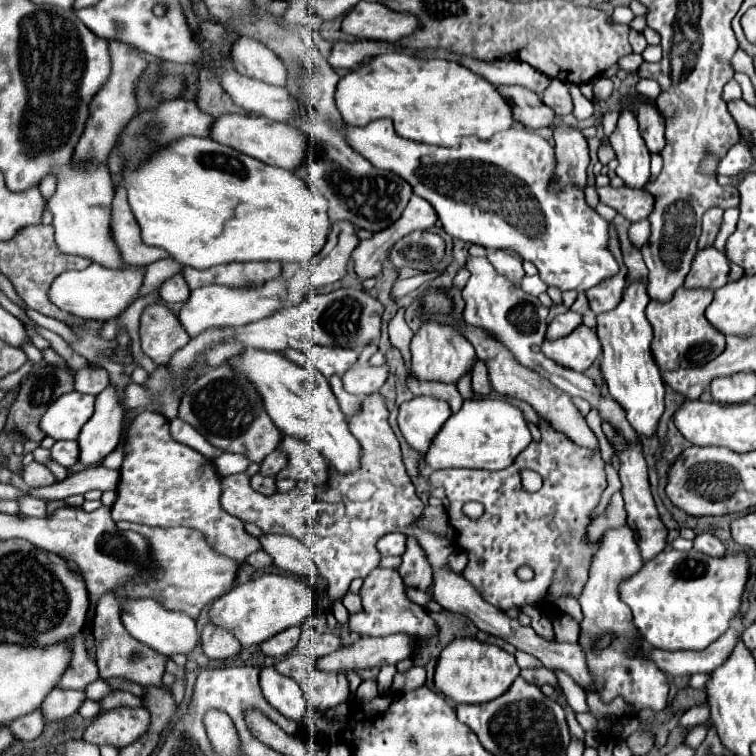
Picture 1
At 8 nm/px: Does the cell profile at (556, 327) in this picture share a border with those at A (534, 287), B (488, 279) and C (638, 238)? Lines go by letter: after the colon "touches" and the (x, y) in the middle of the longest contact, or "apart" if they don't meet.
A: apart
B: touches (545, 331)
C: apart

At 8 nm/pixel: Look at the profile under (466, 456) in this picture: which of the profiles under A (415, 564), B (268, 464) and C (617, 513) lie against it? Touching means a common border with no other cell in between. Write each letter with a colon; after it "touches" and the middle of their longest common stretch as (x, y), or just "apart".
A: apart
B: apart
C: apart

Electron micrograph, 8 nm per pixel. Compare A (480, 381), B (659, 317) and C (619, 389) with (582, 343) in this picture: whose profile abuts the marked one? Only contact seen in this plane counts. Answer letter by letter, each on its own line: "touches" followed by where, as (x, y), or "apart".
A: apart
B: apart
C: touches (600, 341)

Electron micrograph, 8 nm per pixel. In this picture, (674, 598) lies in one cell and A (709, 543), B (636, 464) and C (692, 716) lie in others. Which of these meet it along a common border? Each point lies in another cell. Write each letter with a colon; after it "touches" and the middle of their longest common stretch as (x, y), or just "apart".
A: touches (708, 554)
B: touches (656, 555)
C: apart

